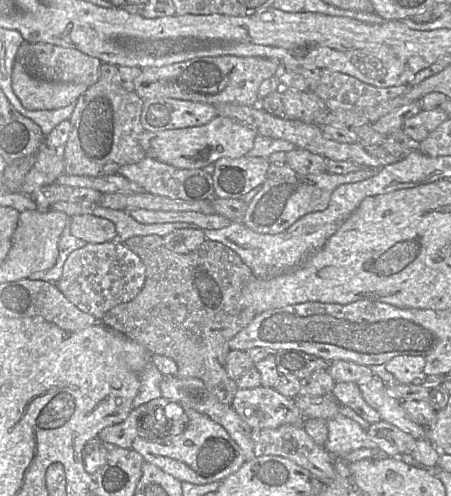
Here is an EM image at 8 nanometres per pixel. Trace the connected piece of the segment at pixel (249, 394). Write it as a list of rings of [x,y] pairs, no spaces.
[[[262,385],[239,388],[232,407],[251,429],[272,429],[285,424],[303,426],[305,421],[293,398]]]

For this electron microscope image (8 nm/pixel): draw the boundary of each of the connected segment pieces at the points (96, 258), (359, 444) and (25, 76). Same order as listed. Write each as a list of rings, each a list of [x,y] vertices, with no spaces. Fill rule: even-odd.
[[[112,241],[104,243],[87,243],[69,254],[60,279],[55,283],[63,295],[81,311],[96,317],[97,322],[112,307],[129,302],[136,297],[145,282],[146,268],[138,255],[123,243]]]
[[[341,413],[327,420],[327,428],[328,438],[324,448],[333,457],[345,457],[361,448],[378,448],[356,421]]]
[[[17,55],[12,71],[12,88],[23,106],[32,111],[54,110],[66,107],[72,103],[76,103],[77,99],[88,89],[84,84],[49,82],[37,78],[28,73],[25,67],[17,61]]]

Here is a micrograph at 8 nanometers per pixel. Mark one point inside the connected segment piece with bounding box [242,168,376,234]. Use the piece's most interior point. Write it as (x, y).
(279, 203)

